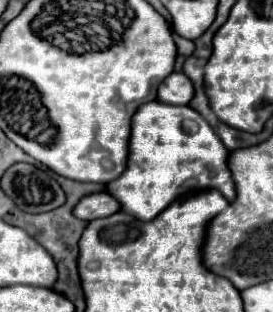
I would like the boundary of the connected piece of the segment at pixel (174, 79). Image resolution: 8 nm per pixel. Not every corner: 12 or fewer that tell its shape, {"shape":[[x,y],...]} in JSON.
{"shape":[[172,73],[158,89],[158,101],[188,105],[194,85],[184,73]]}

